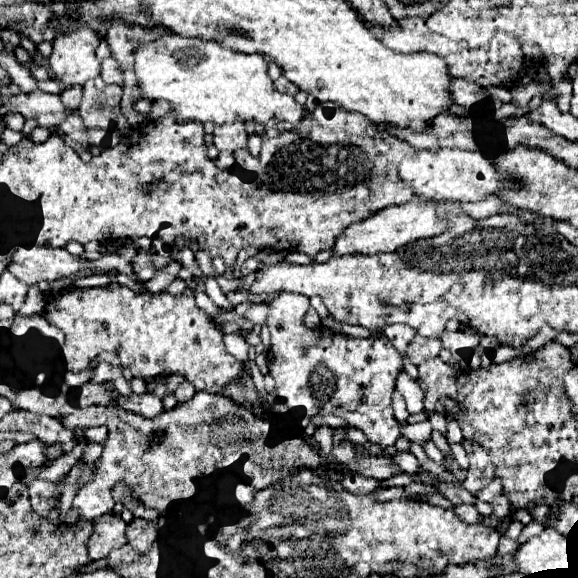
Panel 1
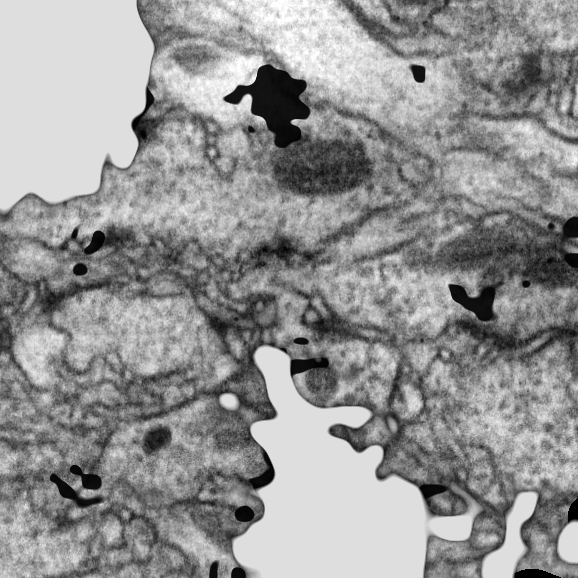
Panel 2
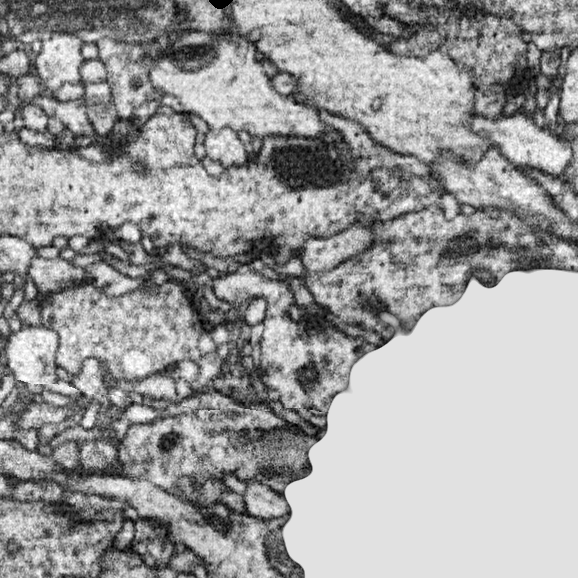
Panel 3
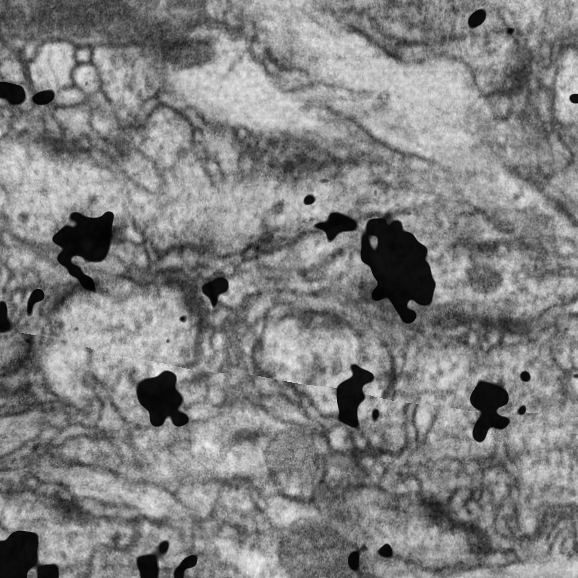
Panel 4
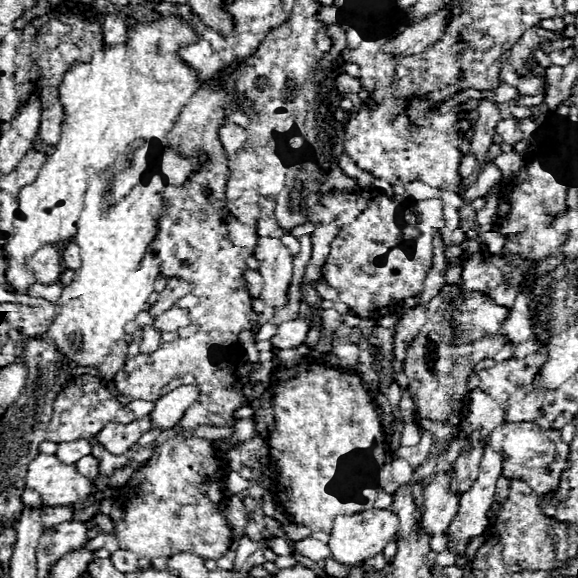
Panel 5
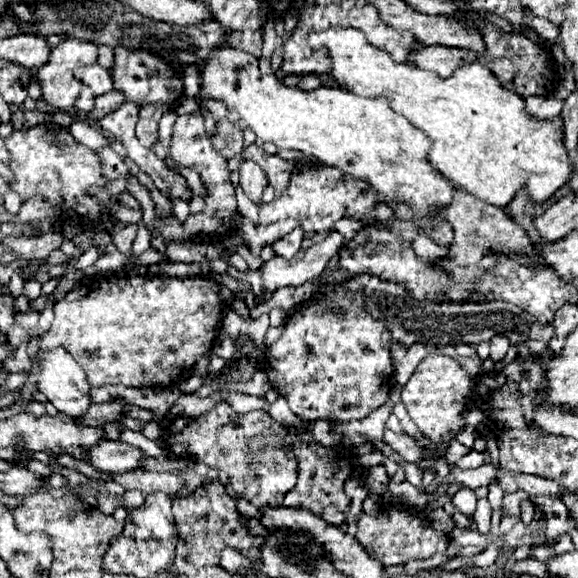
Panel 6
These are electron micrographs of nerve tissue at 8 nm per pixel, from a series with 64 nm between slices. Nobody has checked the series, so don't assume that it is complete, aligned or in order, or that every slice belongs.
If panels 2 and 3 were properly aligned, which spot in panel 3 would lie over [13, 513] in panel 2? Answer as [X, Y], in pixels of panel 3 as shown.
[25, 515]

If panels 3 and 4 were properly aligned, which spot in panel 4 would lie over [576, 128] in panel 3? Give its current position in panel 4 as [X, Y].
[572, 130]

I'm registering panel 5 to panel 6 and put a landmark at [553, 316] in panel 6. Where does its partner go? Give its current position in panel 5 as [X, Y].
[321, 30]

